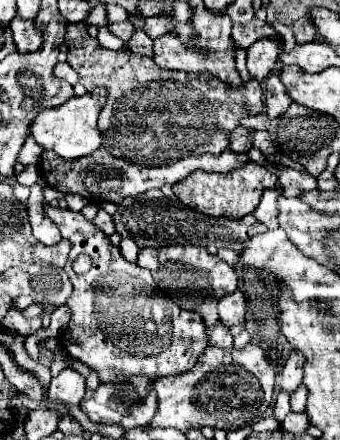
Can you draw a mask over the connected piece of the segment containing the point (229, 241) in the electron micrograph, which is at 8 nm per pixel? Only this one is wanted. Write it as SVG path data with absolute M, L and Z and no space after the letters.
M151 189L141 197L129 197L117 205L113 213L115 231L121 237L133 239L141 249L143 247L165 247L165 245L215 245L217 249L229 247L239 255L239 247L245 245L245 239L251 239L257 233L263 233L267 227L257 221L253 215L245 215L243 219L225 219L225 217L209 217L197 213L183 205L177 199L167 199L159 189Z

